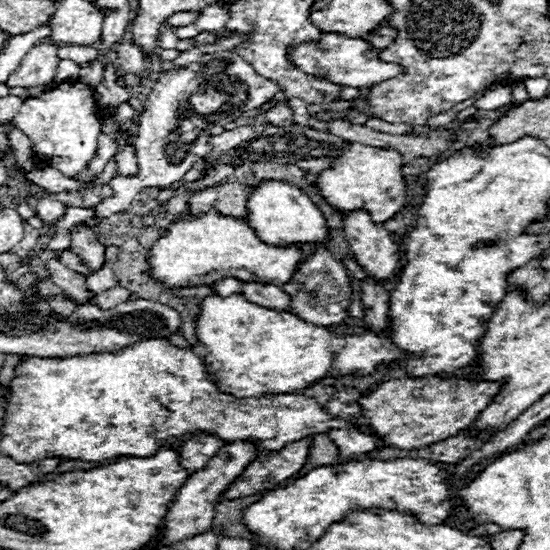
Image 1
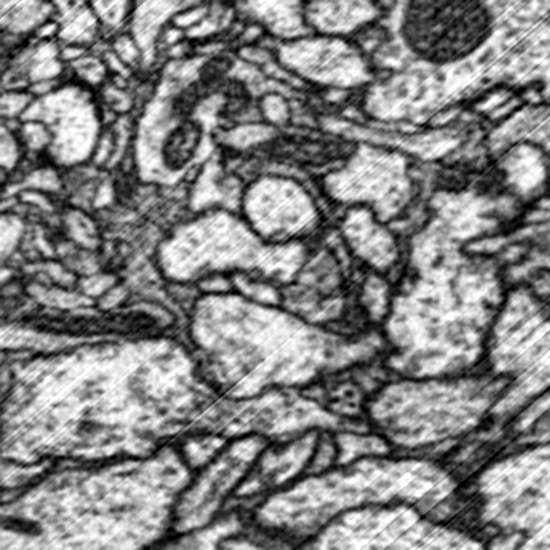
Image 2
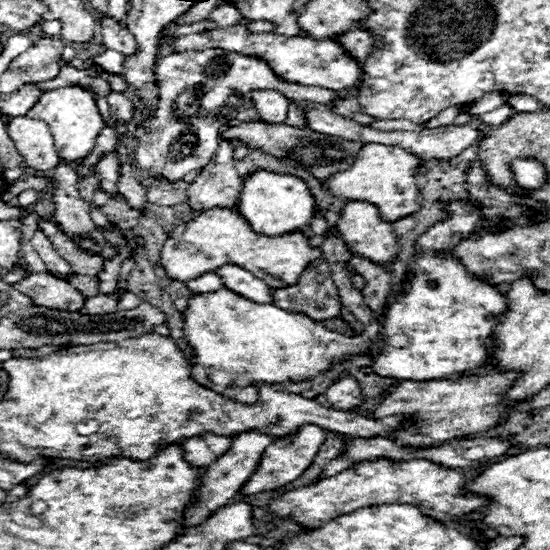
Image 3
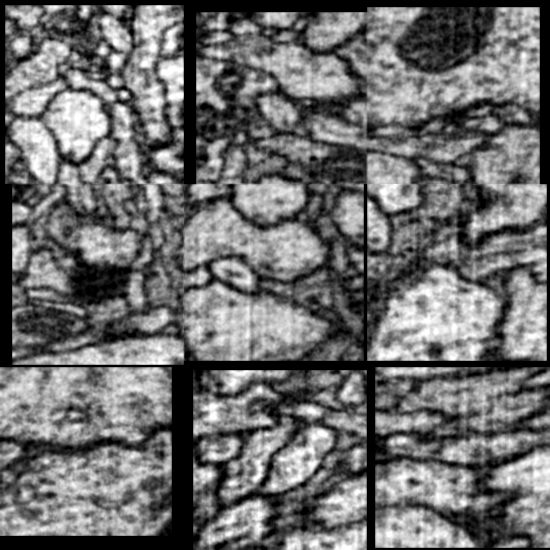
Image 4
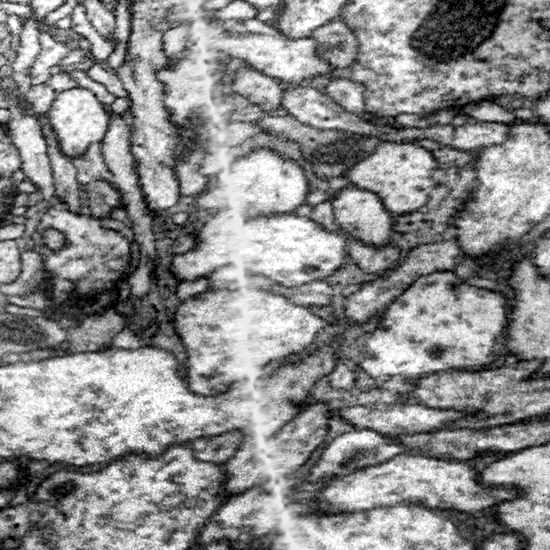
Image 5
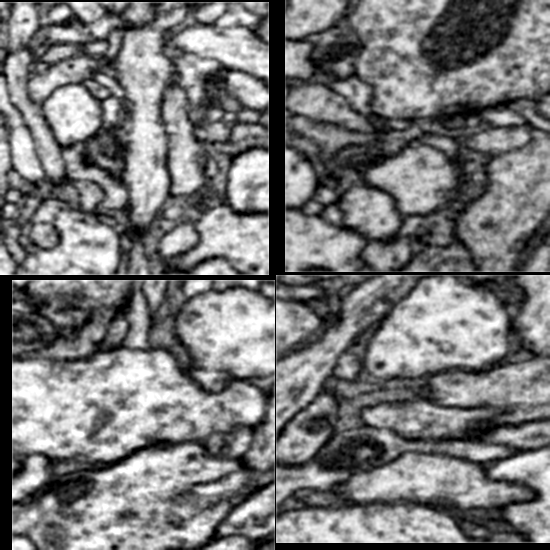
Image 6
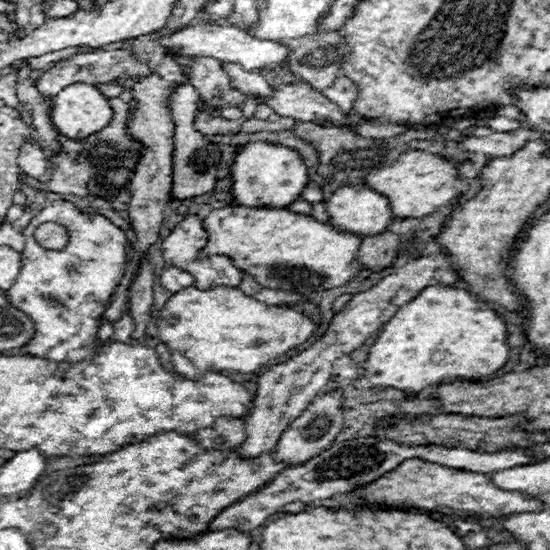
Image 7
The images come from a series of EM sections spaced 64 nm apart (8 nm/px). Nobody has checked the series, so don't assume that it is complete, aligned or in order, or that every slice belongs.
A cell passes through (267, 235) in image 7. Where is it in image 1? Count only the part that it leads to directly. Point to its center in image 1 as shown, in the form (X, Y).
(198, 253)

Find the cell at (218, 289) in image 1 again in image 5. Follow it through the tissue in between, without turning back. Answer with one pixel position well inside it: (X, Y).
(188, 292)

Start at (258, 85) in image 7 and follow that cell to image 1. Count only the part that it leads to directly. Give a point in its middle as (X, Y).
(282, 116)

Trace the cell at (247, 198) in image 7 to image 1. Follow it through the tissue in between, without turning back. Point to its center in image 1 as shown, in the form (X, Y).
(280, 213)

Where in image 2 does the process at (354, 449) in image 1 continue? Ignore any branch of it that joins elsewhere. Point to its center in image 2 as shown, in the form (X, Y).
(351, 446)

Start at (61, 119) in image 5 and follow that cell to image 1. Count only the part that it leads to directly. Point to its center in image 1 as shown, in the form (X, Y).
(64, 124)

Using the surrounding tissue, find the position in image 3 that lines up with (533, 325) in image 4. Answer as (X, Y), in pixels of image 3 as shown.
(537, 331)

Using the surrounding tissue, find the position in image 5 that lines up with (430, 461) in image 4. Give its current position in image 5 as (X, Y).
(421, 457)

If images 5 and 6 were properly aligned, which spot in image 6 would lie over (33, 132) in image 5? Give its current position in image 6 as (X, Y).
(26, 127)

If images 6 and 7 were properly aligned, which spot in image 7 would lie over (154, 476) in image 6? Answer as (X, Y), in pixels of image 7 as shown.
(142, 472)

